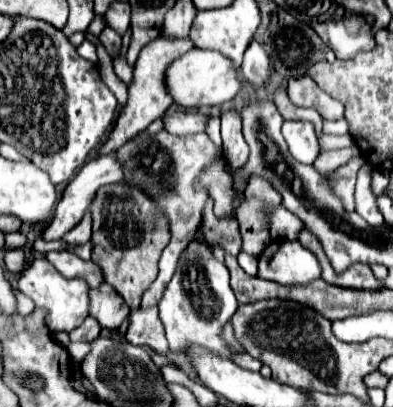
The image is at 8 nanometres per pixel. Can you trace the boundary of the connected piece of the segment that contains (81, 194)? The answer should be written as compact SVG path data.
M109 154L109 156L99 156L95 160L89 160L81 170L79 174L67 184L67 188L63 190L61 194L61 200L57 202L55 206L55 214L51 218L51 224L47 226L47 234L45 234L45 240L59 240L65 232L69 232L85 214L87 206L91 204L95 192L99 190L99 186L107 184L107 182L121 182L123 178L123 170L119 170L119 162L115 158L115 154Z

